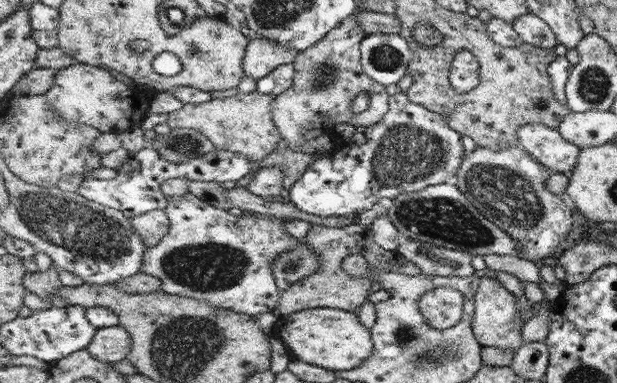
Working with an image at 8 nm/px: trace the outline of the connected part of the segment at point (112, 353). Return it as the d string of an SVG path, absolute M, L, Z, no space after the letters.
M116 325L99 329L88 350L100 361L114 364L127 357L131 346L132 339L128 331Z

